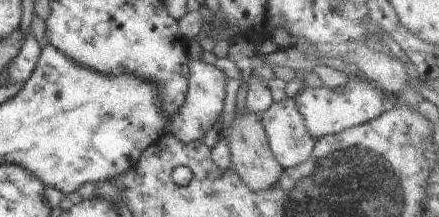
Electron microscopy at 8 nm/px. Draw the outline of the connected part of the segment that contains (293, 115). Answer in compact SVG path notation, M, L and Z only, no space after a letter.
M293 98L273 101L260 117L270 149L283 169L299 166L311 156L317 140L307 130Z

